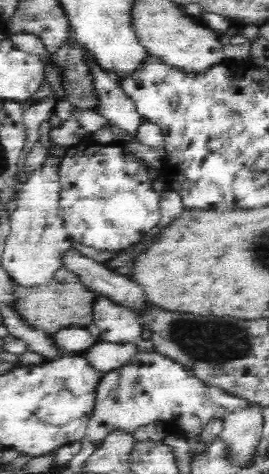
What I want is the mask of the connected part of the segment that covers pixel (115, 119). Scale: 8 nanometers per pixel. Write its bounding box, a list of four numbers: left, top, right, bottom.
[84,51,144,137]

